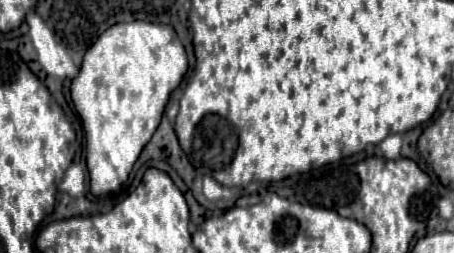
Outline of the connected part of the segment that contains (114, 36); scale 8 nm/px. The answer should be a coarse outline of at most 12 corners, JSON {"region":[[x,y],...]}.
{"region":[[112,25],[70,93],[92,195],[118,191],[188,69],[170,25]]}

